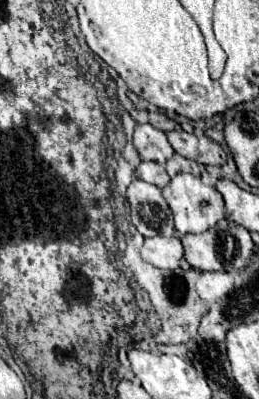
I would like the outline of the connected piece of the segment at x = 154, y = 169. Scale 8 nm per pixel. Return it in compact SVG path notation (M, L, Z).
M143 161L137 167L137 177L143 179L143 181L147 181L147 183L157 185L159 189L163 189L169 183L169 175L167 175L165 167L159 165L159 163L155 163L155 161Z

